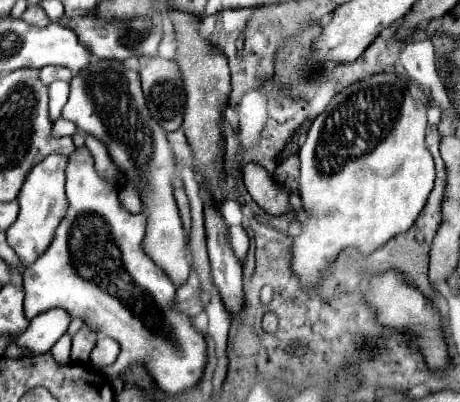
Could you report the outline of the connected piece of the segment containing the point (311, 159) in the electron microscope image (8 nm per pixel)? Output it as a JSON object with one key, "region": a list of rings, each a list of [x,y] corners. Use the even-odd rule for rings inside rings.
{"region":[[[378,73],[378,75],[372,75],[364,81],[360,81],[356,87],[348,87],[348,89],[340,91],[330,101],[330,105],[312,121],[306,141],[298,151],[298,157],[300,157],[300,199],[302,199],[302,209],[308,217],[308,223],[302,227],[302,233],[298,237],[294,237],[294,245],[292,245],[292,269],[300,275],[300,281],[304,287],[312,287],[320,279],[320,271],[326,267],[326,263],[330,263],[344,247],[358,247],[362,253],[372,253],[374,249],[384,245],[388,239],[392,239],[398,233],[408,231],[414,225],[418,213],[422,211],[422,207],[434,187],[434,161],[432,161],[432,153],[424,145],[424,137],[426,137],[426,129],[428,129],[428,119],[426,119],[428,109],[430,109],[428,103],[420,103],[412,97],[408,85],[396,83],[396,73],[392,73],[390,77],[388,77],[388,73]]]}

